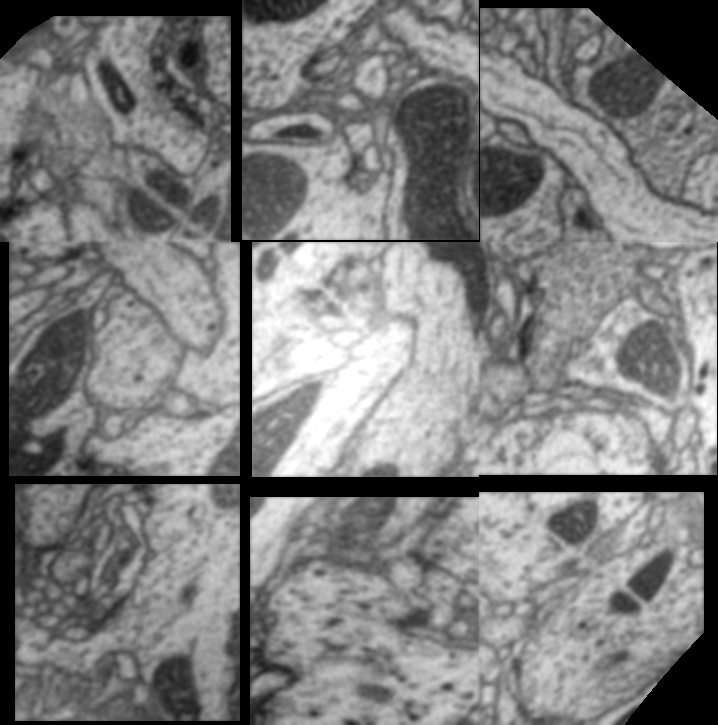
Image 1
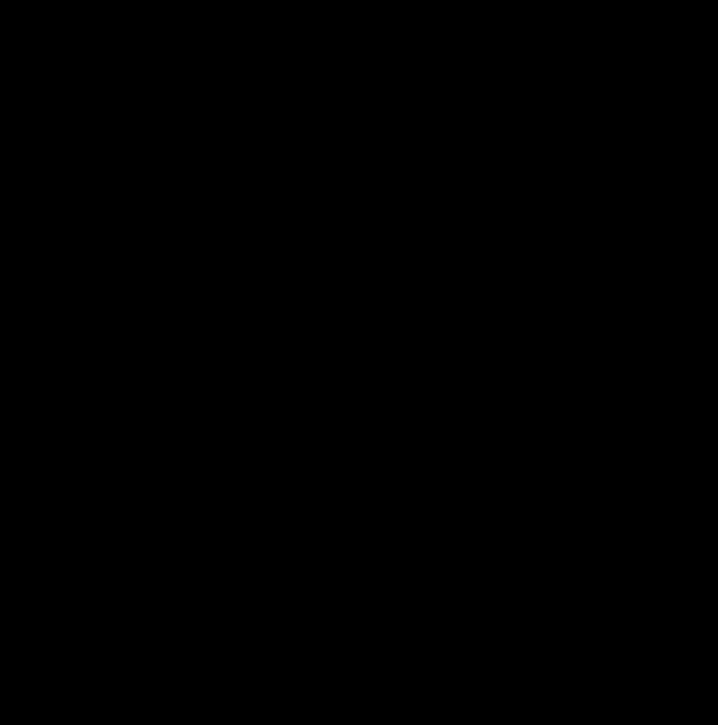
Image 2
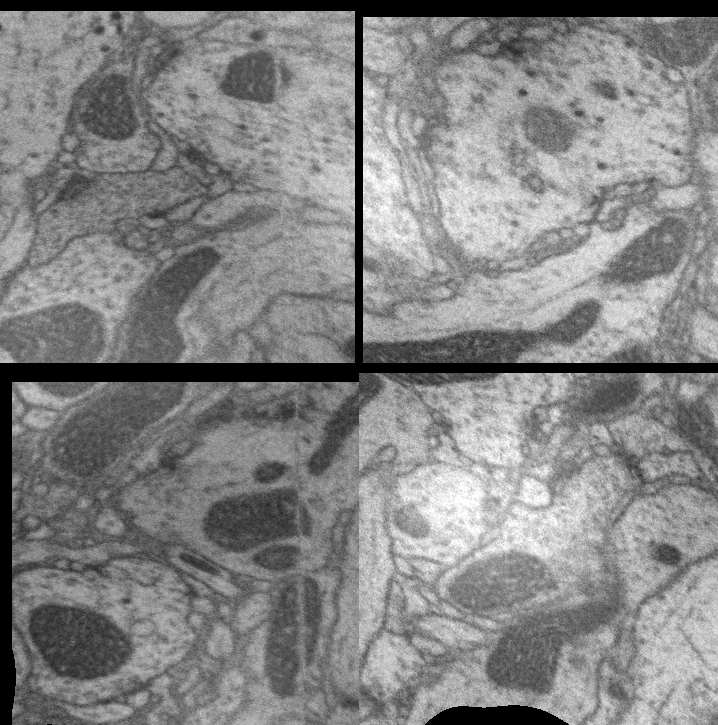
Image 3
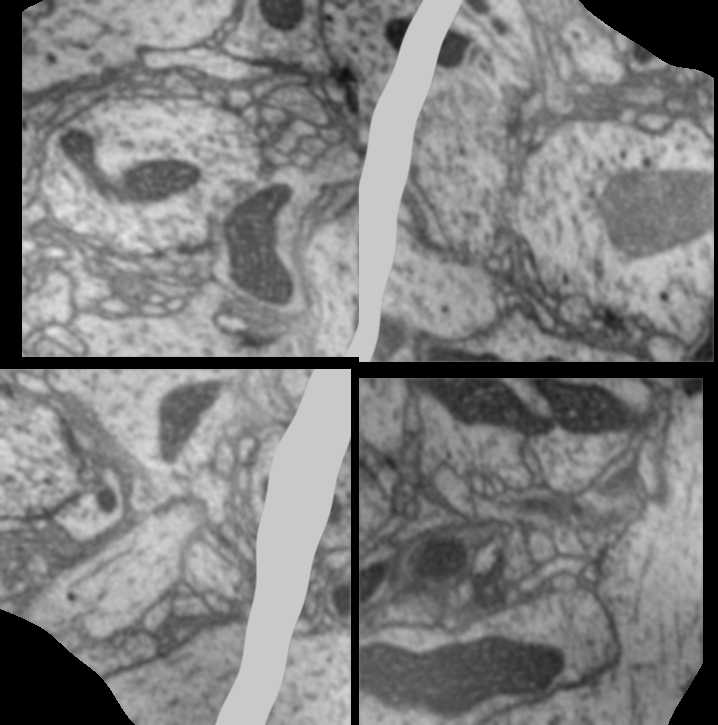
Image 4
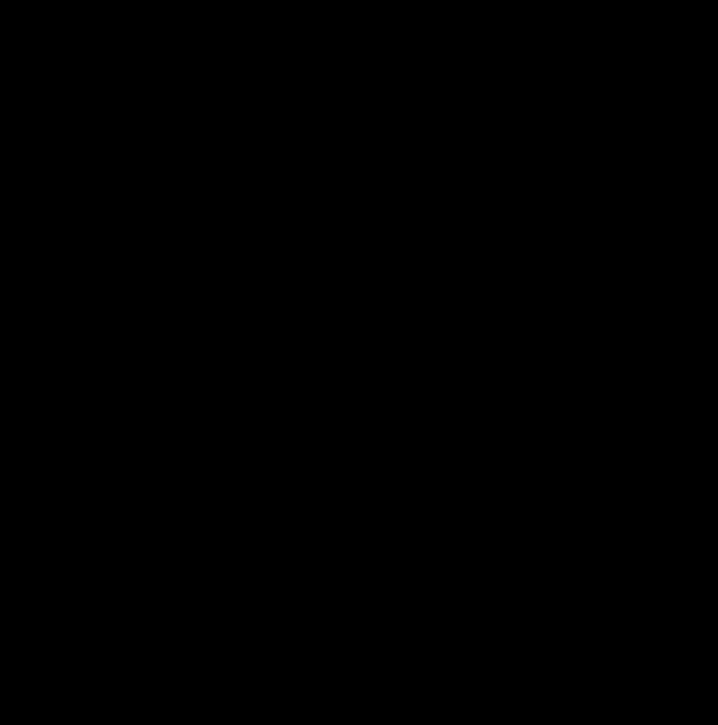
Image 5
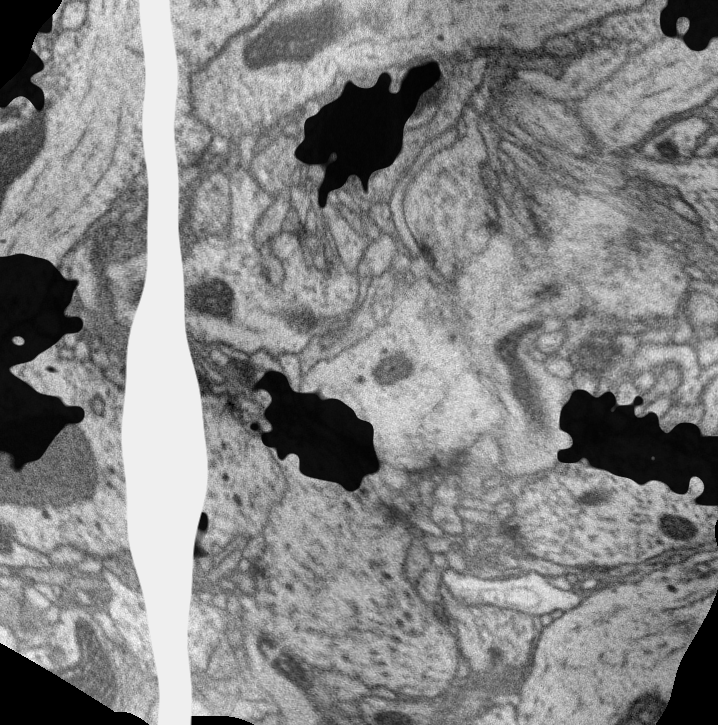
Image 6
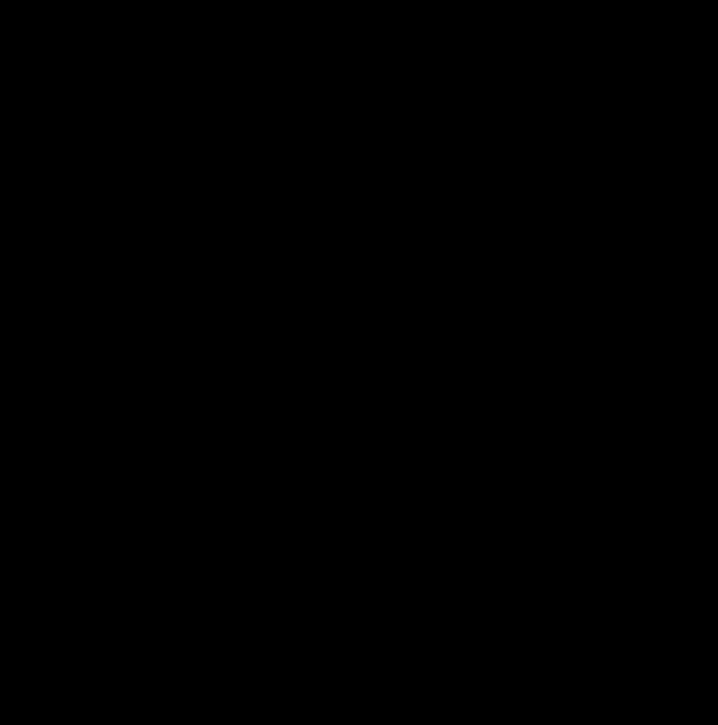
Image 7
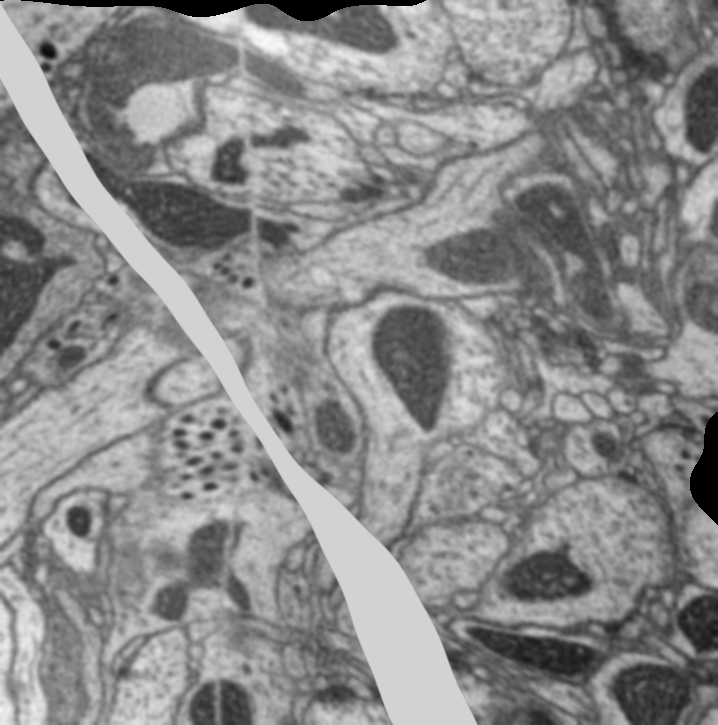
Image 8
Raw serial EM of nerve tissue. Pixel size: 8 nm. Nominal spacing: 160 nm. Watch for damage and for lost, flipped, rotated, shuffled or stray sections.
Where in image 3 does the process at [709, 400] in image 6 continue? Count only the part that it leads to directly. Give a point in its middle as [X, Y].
[67, 527]

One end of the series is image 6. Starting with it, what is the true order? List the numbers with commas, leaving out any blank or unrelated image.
6, 4, 3, 1, 8

